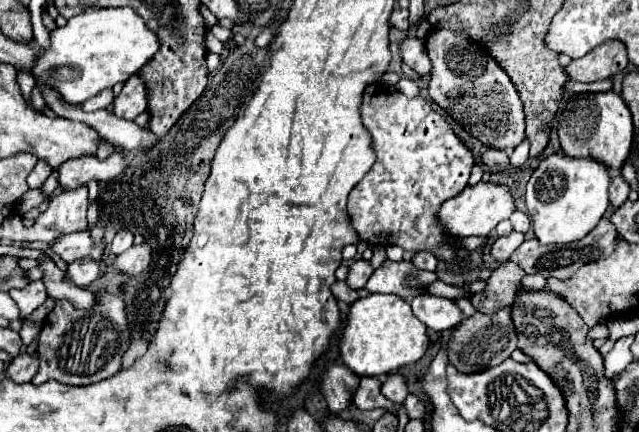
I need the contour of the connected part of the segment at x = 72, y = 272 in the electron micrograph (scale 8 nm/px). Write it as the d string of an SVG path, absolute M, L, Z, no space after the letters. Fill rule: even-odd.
M80 259L80 261L74 261L68 265L66 275L74 285L88 287L100 275L100 269L102 269L100 263L90 261L90 259Z

